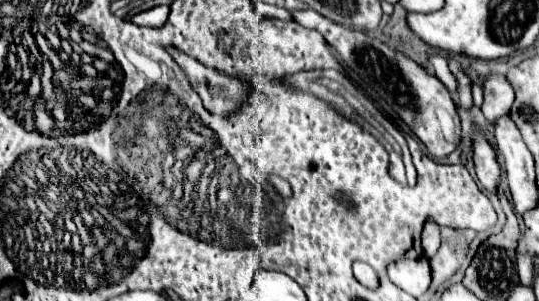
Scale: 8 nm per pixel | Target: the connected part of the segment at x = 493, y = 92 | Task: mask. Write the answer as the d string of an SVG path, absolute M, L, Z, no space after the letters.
M489 75L483 81L483 91L485 91L485 101L481 111L489 121L489 125L495 125L503 115L509 113L513 105L513 89L505 77Z

